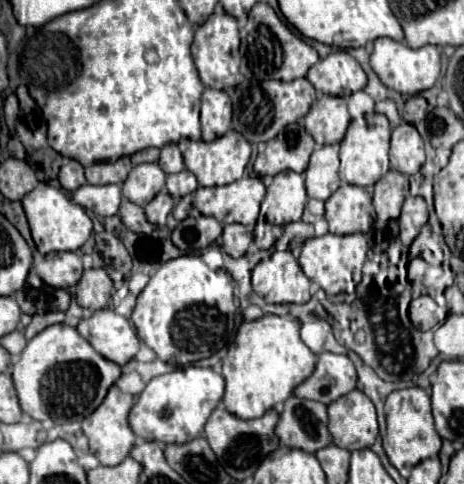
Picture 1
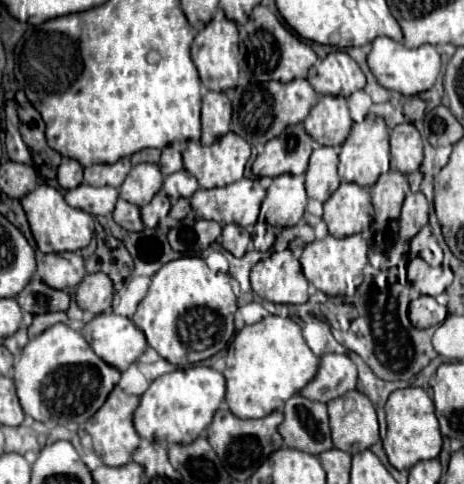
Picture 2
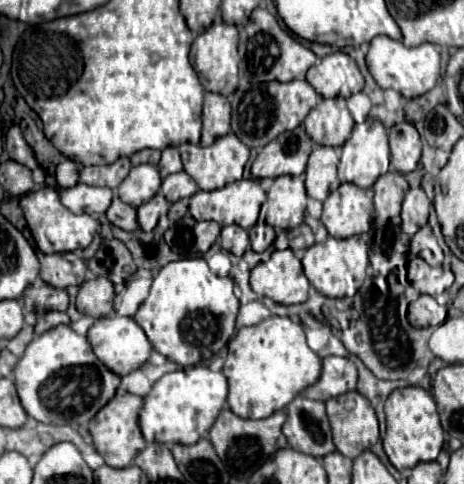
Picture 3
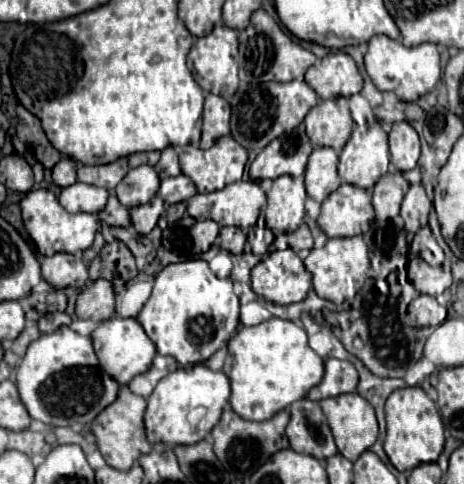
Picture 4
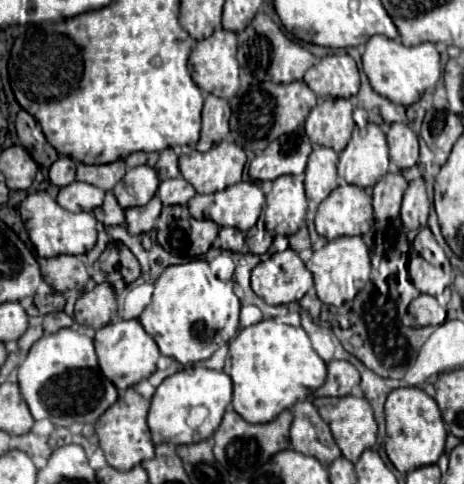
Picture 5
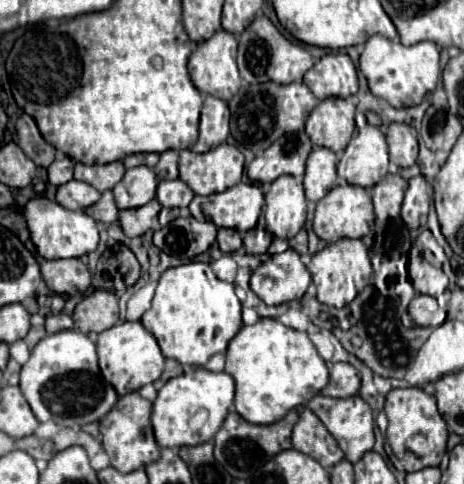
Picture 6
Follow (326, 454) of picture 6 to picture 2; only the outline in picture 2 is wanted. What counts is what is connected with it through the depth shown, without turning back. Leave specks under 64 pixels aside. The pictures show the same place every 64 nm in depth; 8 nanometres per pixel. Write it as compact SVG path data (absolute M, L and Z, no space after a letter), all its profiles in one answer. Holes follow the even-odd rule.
M300 394L292 396L284 406L284 422L278 432L284 444L308 454L322 454L332 448L326 404L312 402Z

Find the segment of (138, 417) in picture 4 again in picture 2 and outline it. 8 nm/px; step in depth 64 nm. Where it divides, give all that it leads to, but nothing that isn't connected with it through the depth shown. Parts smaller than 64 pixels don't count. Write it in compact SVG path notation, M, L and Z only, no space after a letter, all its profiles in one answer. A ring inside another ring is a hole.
M118 386L112 390L112 396L108 396L108 400L104 402L104 406L96 412L96 416L92 416L92 420L86 422L84 430L92 436L94 442L94 452L102 458L102 462L106 466L124 466L132 460L132 452L140 446L140 436L134 428L134 410L138 408L140 398L126 394L124 390L120 390Z

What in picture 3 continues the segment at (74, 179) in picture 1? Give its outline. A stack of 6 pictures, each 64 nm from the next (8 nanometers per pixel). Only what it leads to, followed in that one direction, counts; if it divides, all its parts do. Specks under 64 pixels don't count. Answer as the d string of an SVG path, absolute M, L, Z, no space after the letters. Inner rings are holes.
M62 160L58 166L56 166L56 182L58 186L62 188L70 188L78 182L78 164L74 160Z

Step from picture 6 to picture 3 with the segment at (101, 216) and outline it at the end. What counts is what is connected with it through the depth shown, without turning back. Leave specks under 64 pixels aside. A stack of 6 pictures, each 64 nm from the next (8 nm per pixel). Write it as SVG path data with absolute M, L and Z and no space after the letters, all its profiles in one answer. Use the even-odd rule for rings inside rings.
M118 196L112 198L112 204L110 208L106 210L106 218L110 224L122 228L122 230L128 230L128 232L134 232L138 230L138 224L136 224L136 210L128 204L124 204Z

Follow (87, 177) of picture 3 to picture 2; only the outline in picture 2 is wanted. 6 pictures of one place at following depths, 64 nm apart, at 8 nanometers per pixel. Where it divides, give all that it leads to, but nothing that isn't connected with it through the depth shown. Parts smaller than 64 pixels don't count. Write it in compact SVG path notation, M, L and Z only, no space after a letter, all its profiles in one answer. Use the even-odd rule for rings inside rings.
M120 158L114 164L96 164L90 168L84 168L84 184L120 188L120 184L128 176L130 168L132 168L130 158Z

